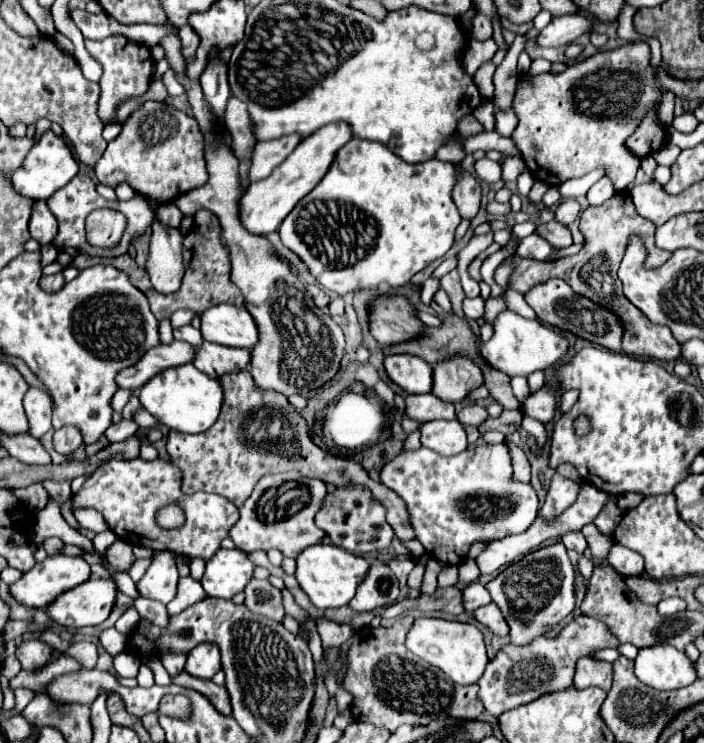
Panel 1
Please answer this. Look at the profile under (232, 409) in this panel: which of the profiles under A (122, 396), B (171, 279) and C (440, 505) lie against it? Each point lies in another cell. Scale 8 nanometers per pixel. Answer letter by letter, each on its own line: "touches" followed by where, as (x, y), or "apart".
A: apart
B: apart
C: touches (404, 502)

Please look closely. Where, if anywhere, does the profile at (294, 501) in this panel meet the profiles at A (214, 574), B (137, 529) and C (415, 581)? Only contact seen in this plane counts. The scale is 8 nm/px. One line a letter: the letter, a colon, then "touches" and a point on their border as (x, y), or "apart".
A: touches (241, 550)
B: touches (235, 522)
C: apart

